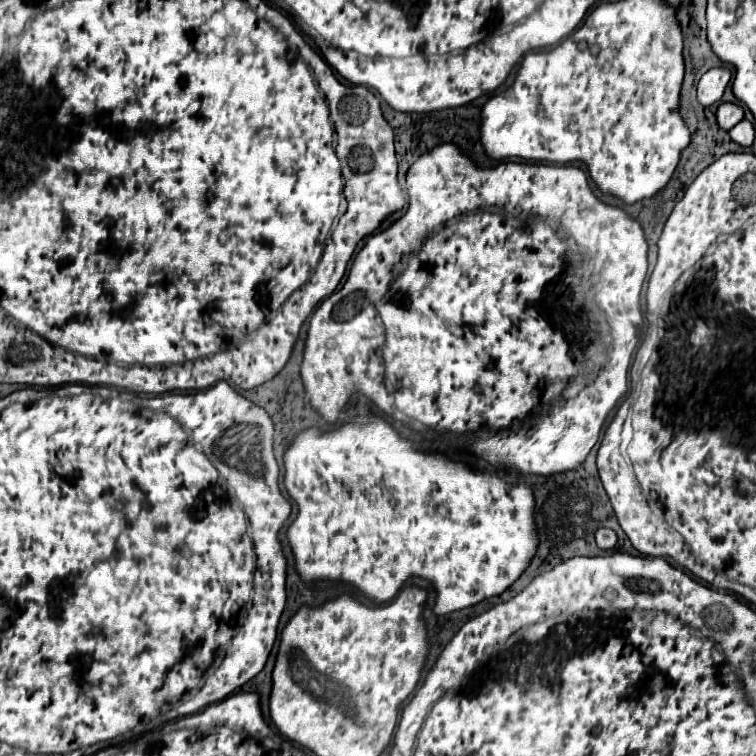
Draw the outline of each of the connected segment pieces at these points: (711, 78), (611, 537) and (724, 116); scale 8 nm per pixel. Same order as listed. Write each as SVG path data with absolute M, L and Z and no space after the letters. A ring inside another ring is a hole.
M711 68L705 72L697 84L697 98L703 106L711 106L721 100L727 84L731 80L729 68Z
M599 528L595 532L595 538L597 538L597 546L601 550L611 550L617 544L617 534L611 528Z
M723 102L717 110L717 122L723 130L731 130L735 124L739 124L743 120L743 108L739 104L731 104L731 102Z

